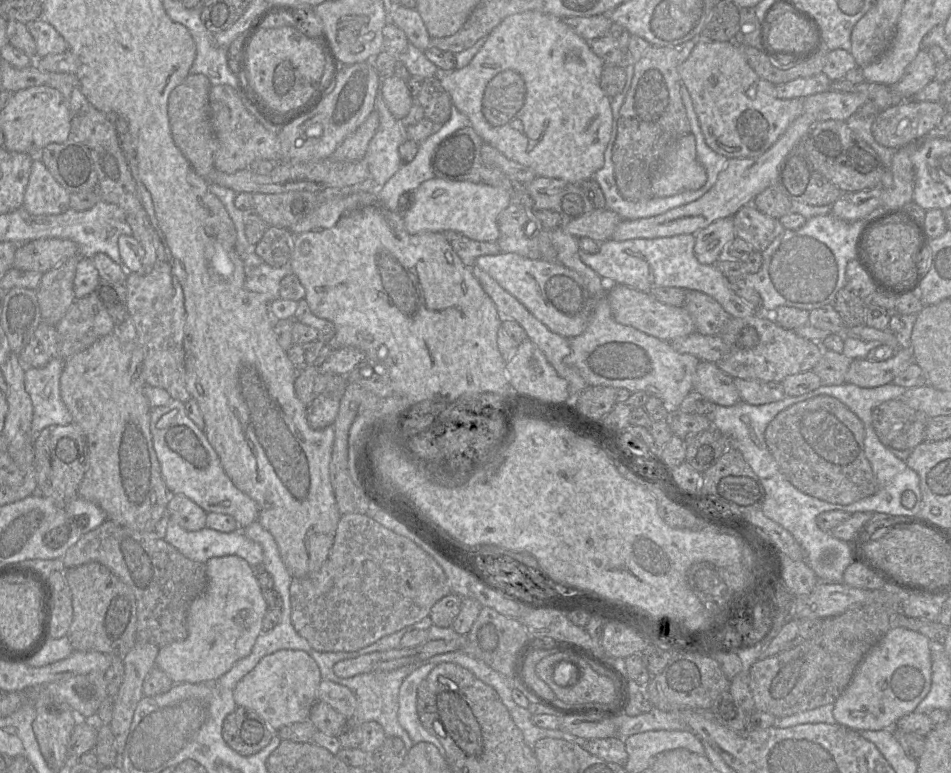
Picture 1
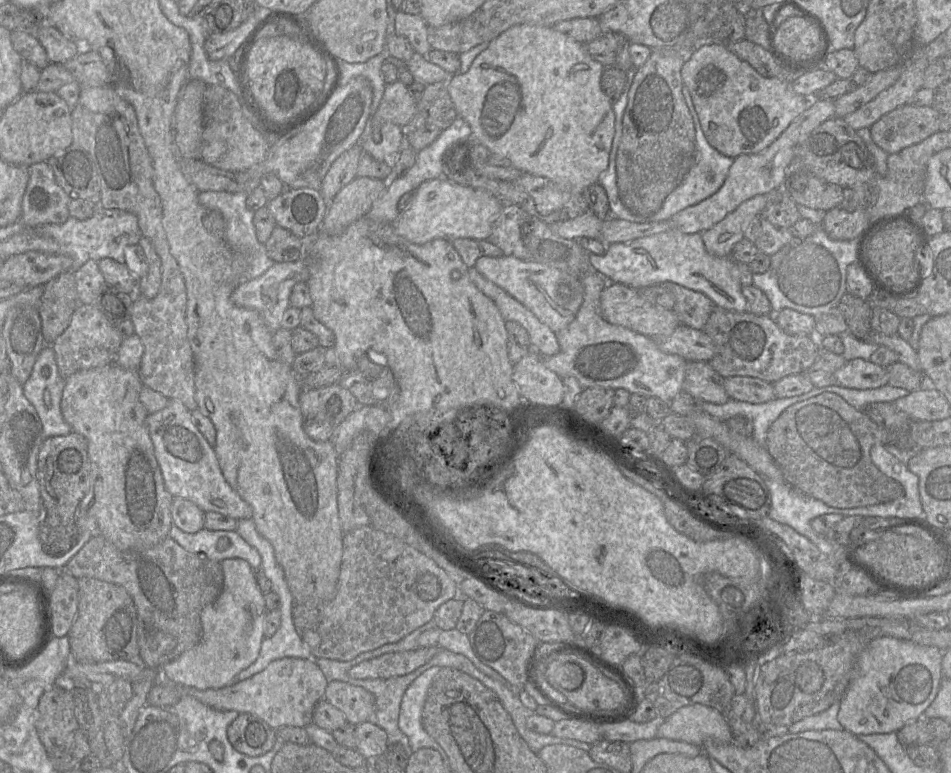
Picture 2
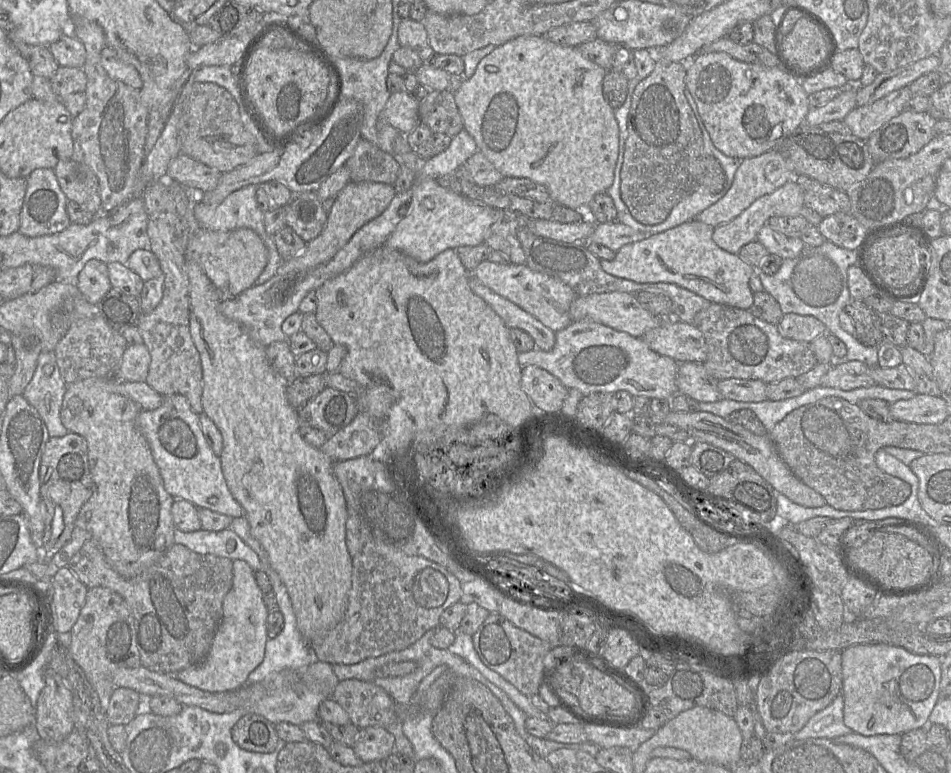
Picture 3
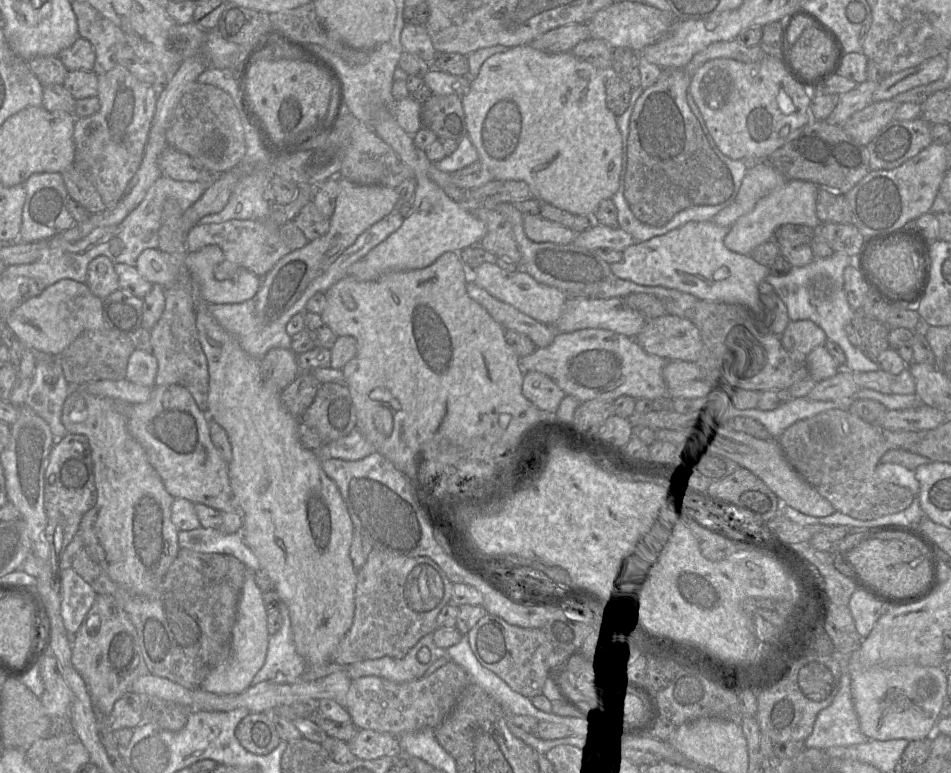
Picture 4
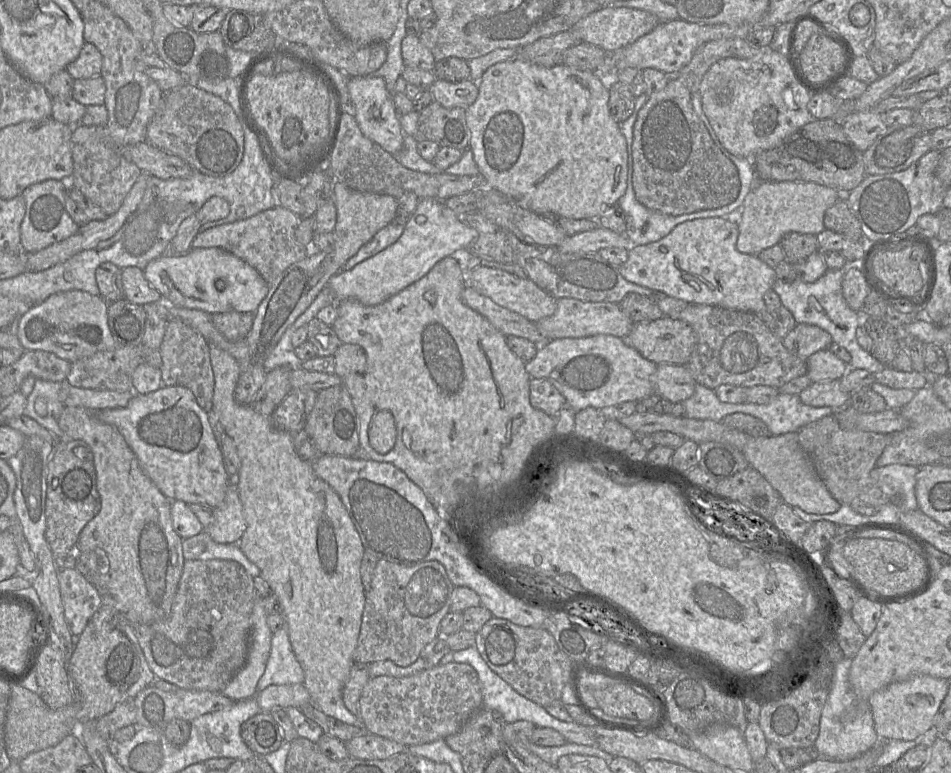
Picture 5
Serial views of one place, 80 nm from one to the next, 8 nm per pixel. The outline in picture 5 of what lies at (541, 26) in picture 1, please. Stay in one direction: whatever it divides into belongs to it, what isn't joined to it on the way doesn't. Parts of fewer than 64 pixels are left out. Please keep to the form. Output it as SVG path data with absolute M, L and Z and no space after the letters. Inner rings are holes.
M516 57L499 62L489 67L478 85L477 100L466 109L467 125L471 131L470 149L478 165L480 174L485 179L485 186L493 188L507 196L511 201L541 216L566 217L571 219L595 219L610 206L618 204L625 194L628 181L628 153L626 138L620 124L614 119L609 109L609 89L607 78L598 73L579 70L563 63L553 67L544 67Z

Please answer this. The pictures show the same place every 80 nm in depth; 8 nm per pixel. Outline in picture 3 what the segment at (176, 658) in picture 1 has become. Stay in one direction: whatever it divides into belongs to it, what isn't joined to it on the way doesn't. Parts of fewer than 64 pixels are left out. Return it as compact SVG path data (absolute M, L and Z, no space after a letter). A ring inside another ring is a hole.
M244 560L233 561L232 587L222 602L222 616L211 647L205 659L194 666L175 674L182 682L209 692L230 692L246 685L247 677L264 659L267 637L268 610L263 601L263 592L255 580L255 572Z

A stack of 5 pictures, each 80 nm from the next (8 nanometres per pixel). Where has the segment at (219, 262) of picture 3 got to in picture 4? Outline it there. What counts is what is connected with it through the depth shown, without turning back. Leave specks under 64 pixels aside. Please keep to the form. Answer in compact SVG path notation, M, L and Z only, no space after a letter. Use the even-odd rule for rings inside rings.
M268 219L197 224L187 233L186 248L188 252L196 252L208 245L220 247L224 254L224 261L214 270L214 276L219 281L233 277L236 271L241 268L245 268L259 277L264 277L282 257L291 252L280 237L280 227Z

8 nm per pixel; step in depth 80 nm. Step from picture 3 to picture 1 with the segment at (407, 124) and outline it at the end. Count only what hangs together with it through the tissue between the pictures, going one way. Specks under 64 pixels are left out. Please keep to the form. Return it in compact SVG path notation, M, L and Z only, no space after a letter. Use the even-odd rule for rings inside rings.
M393 75L382 78L380 93L391 114L396 119L406 117L414 102L403 79Z

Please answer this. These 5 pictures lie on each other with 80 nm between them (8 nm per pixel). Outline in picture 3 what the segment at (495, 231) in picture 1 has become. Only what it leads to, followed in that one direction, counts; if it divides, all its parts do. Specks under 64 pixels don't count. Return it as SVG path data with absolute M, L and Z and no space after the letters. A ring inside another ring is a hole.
M400 133L395 139L393 156L400 165L405 165L415 174L411 210L398 223L385 246L420 263L426 263L446 249L482 244L491 225L497 220L500 209L484 203L474 203L442 186L437 179L424 175L423 160L409 145L406 135Z

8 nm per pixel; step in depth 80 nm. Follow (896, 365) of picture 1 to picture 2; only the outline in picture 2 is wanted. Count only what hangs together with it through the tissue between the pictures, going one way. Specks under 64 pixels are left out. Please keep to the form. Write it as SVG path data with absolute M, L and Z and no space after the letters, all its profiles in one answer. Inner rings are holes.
M853 359L834 373L834 385L859 390L880 388L888 385L888 368L869 360Z

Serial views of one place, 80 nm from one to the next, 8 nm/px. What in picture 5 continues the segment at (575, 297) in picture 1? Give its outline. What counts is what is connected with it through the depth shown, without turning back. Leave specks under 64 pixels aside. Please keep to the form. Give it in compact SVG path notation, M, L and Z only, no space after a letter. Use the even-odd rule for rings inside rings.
M480 266L467 274L467 286L474 288L479 294L490 298L496 304L516 312L536 323L553 315L557 309L557 300L542 290L529 278L519 278L507 271Z

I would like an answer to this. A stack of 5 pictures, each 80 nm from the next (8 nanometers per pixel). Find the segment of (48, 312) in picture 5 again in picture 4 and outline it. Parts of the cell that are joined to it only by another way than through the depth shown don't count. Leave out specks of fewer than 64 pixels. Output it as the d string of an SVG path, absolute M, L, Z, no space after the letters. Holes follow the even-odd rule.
M63 279L45 288L37 297L28 299L7 318L6 324L28 348L53 356L62 352L83 332L107 327L103 316L103 300L95 296L85 283Z

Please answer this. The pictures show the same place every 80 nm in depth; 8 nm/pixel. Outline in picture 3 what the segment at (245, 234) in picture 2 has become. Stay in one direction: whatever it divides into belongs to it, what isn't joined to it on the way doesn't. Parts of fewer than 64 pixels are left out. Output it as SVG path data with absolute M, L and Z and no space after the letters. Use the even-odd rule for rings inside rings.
M251 184L245 186L227 196L221 204L218 206L209 206L204 204L202 200L202 196L204 193L198 189L189 189L187 188L187 192L191 199L191 203L193 203L193 214L200 224L201 227L212 230L212 231L232 231L239 228L248 228L255 231L259 237L263 240L267 251L268 251L268 262L263 270L263 272L258 277L255 285L260 285L268 281L271 277L273 277L277 271L277 269L283 263L283 259L278 253L278 250L273 241L273 237L268 235L265 231L264 227L264 212L259 208L256 193L259 185Z

